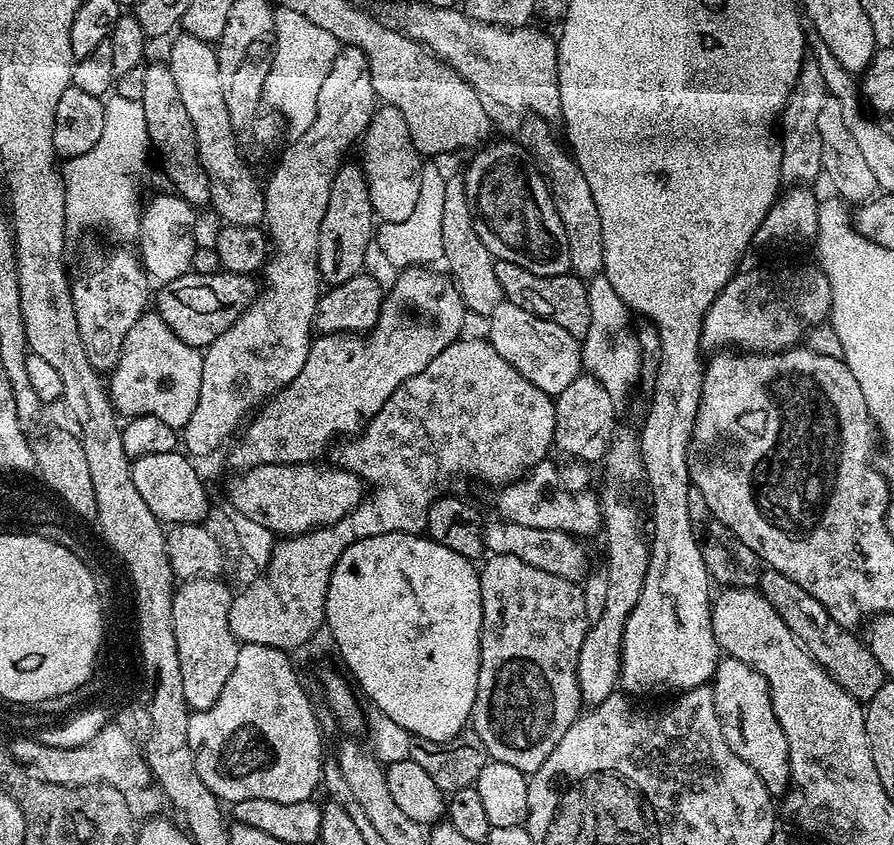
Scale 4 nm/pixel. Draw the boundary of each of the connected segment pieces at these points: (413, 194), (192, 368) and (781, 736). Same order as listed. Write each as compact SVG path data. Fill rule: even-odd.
M381 103L364 131L363 144L358 163L364 170L375 219L385 224L406 222L406 218L414 214L422 190L422 157L410 138L406 118L402 118L402 113L393 104Z
M146 310L138 322L130 326L118 362L111 369L107 386L112 405L121 417L149 416L166 422L166 426L182 430L186 422L190 422L194 406L198 406L203 361L201 349L186 346L186 342L182 342L166 322L162 322L155 310Z
M724 656L717 663L710 687L714 694L718 722L722 726L722 734L730 750L734 750L734 754L738 754L738 758L742 758L742 762L746 762L746 766L750 766L750 770L754 770L758 778L762 778L771 796L783 797L789 791L792 779L790 758L786 734L782 726L778 726L766 678L762 678L758 670L746 666L746 662L735 660L732 656Z

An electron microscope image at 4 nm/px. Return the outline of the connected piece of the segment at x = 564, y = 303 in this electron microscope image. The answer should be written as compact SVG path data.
M496 260L494 274L498 274L498 282L504 291L504 299L514 306L522 306L522 310L530 310L535 316L546 318L571 336L584 338L594 328L594 312L592 316L592 300L588 297L588 288L583 279L575 274L567 276L543 276L534 274L522 266L514 266L514 262Z

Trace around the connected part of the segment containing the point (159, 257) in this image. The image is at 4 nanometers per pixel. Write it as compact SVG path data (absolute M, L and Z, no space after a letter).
M156 196L141 211L138 252L149 277L157 283L168 283L189 274L198 251L194 222L196 212L181 196Z

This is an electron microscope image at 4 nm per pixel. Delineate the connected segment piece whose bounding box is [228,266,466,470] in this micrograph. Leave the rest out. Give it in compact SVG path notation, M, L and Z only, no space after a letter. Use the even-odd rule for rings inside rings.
M413 266L403 269L396 280L396 285L390 288L390 295L385 299L380 320L367 335L350 332L330 332L320 334L312 341L309 357L298 376L292 382L281 388L263 405L264 412L249 426L244 437L232 448L228 456L228 464L232 470L243 470L262 466L263 464L307 464L315 461L315 456L324 452L324 447L335 436L348 438L359 433L364 425L372 419L378 410L402 386L404 380L414 378L414 374L422 374L444 348L449 348L461 339L464 328L466 309L460 291L456 289L451 279L439 280L431 276L424 266ZM404 308L413 308L420 316L428 320L404 320Z

